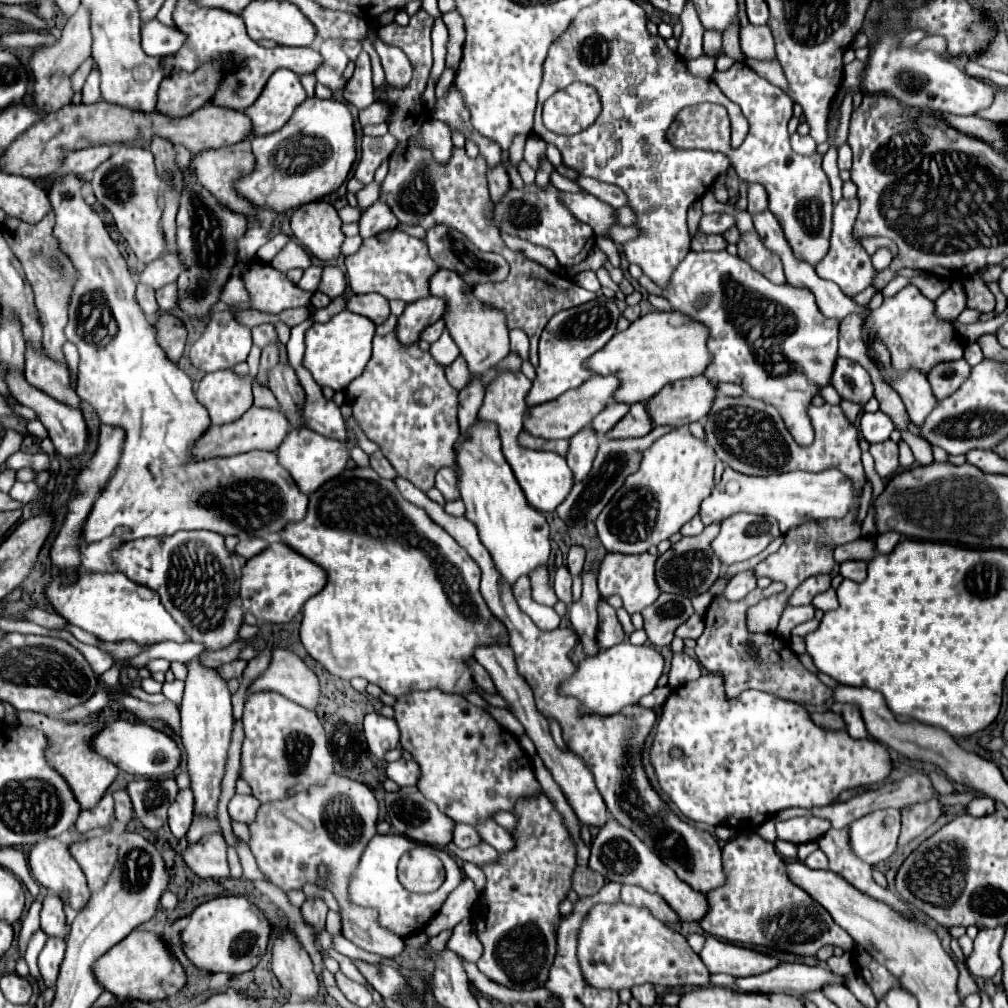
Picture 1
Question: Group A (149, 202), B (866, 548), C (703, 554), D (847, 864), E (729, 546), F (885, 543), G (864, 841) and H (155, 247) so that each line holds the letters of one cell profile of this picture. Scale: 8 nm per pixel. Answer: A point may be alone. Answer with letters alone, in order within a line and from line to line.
A H
B
C
D
E
F
G

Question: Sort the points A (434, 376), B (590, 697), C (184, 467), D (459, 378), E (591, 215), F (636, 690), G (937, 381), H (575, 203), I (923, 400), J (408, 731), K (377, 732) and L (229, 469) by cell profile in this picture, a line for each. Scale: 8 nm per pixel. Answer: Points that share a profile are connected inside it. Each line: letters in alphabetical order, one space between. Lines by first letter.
A
B F
C L
D
E H
G
I
J
K

